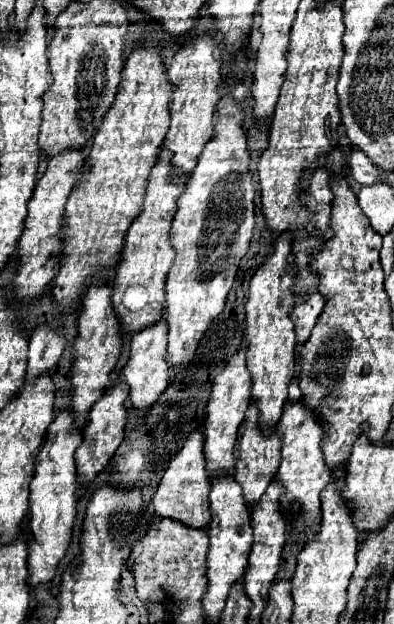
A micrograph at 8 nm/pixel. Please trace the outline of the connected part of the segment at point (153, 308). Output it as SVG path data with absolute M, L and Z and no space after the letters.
M162 150L148 178L142 214L132 222L128 230L122 258L114 276L112 306L120 324L128 326L130 334L156 324L164 310L164 278L174 258L174 248L170 246L170 226L176 214L176 200L186 188L186 180L178 180L170 174L170 152Z

